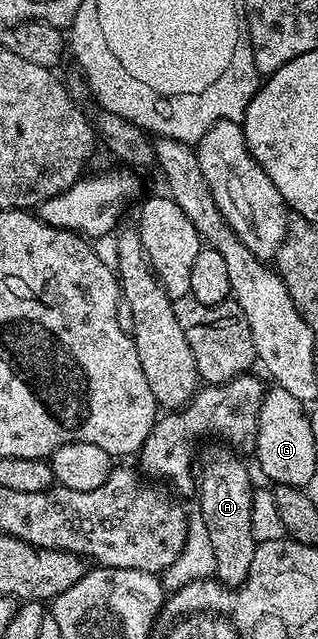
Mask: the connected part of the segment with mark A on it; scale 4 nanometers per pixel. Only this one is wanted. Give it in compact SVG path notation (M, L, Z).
M224 446L205 455L205 468L199 471L199 495L201 512L199 518L205 523L209 547L215 555L216 582L240 585L245 582L255 557L258 542L253 537L253 492L255 483L249 480L249 471L241 459L236 459Z

